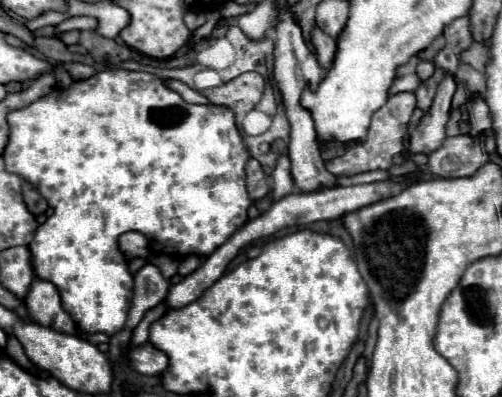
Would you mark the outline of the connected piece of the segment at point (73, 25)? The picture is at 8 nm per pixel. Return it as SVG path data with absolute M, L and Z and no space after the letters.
M81 16L81 18L67 18L65 22L55 26L55 38L59 38L63 32L69 30L95 30L97 28L97 20L89 18L89 16Z

